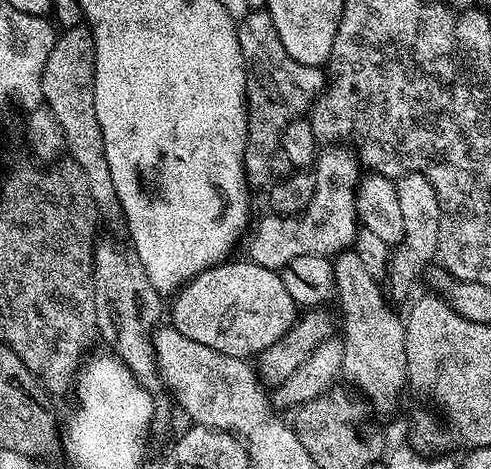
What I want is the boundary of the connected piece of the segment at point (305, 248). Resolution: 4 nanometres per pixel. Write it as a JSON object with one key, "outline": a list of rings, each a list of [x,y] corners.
{"outline":[[[328,148],[319,155],[314,163],[314,192],[308,205],[299,217],[283,214],[265,213],[260,223],[247,231],[247,261],[262,265],[277,272],[294,256],[335,256],[353,245],[358,231],[356,206],[353,192],[358,178],[348,174],[348,154],[340,148]]]}

